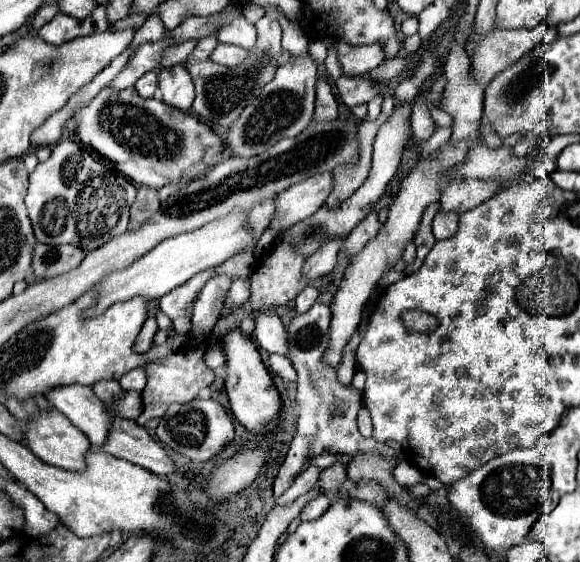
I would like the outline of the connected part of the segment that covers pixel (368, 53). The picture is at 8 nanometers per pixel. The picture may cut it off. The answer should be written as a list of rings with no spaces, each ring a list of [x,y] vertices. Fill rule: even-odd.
[[[337,42],[335,52],[343,76],[365,76],[367,70],[373,70],[386,60],[379,46],[351,46],[347,42]]]

